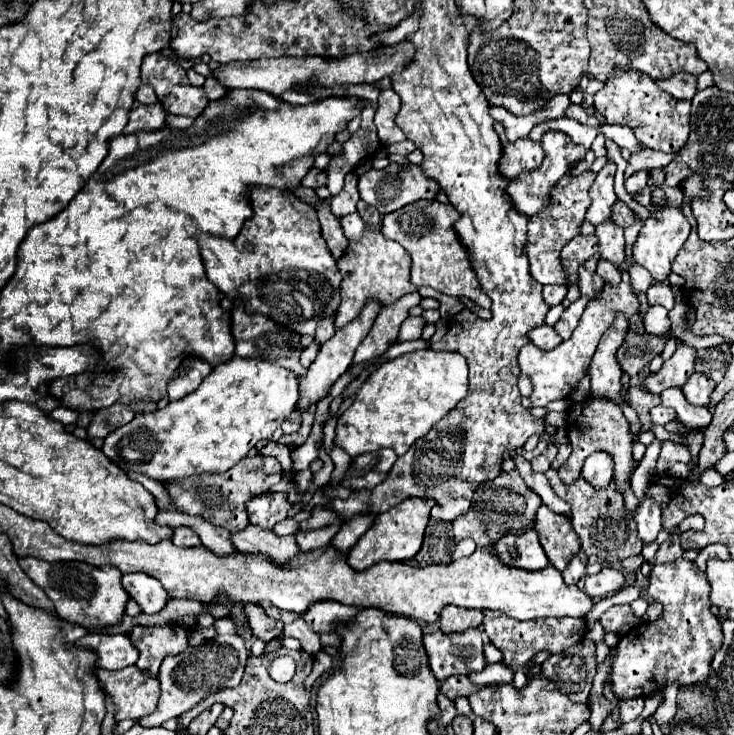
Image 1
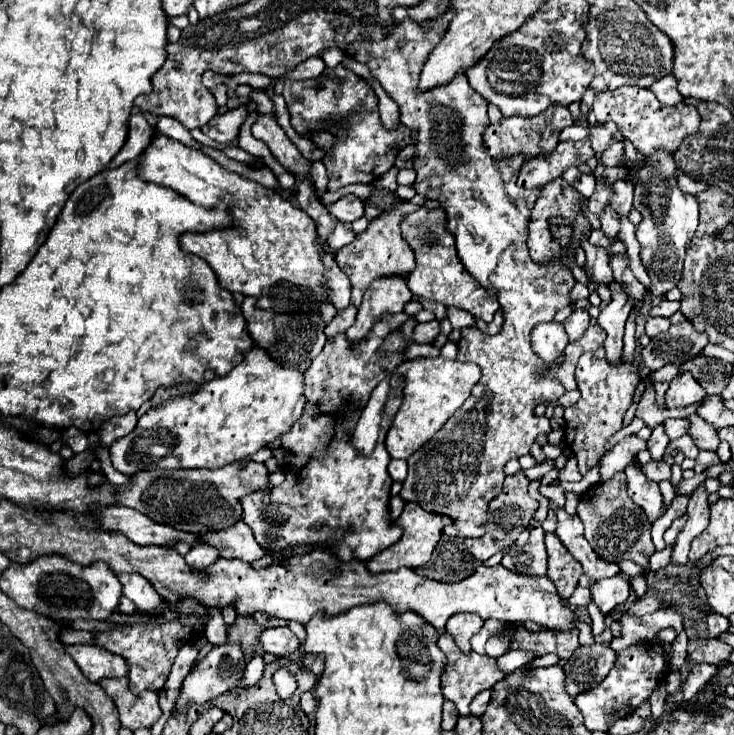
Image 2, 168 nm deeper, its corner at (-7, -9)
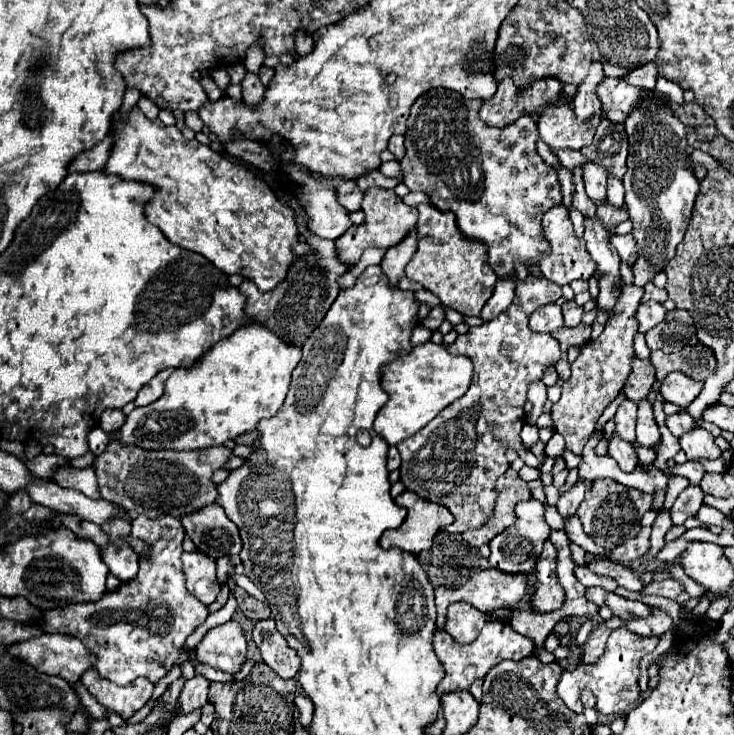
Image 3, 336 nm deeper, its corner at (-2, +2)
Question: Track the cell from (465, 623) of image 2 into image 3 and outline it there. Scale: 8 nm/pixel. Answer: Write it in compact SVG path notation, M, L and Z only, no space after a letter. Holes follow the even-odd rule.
M459 601L449 605L449 615L445 623L445 631L457 641L457 643L471 643L479 635L483 623L487 621L487 615L475 609L471 603Z

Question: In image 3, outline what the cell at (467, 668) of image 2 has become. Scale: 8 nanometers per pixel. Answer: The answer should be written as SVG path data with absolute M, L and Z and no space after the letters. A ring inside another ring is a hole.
M487 621L487 625L481 629L479 637L467 645L459 645L455 639L451 639L445 631L443 633L435 633L435 655L441 661L443 669L445 669L445 677L441 679L441 683L437 685L437 693L451 693L451 691L461 691L461 689L469 689L469 685L475 679L483 679L487 675L487 671L491 667L495 667L497 663L511 659L511 661L521 661L529 655L533 655L535 643L523 635L519 635L517 631L513 631L513 627L507 621Z

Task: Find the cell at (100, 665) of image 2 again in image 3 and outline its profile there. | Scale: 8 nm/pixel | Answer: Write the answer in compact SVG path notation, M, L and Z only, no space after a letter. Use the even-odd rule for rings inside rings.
M43 633L39 637L29 639L29 641L13 643L7 649L7 655L13 657L13 659L19 659L19 661L31 665L31 667L35 667L39 673L55 675L55 677L61 677L61 679L65 679L69 683L79 681L83 671L87 671L95 663L95 657L91 657L91 653L87 653L87 649L83 647L83 643L77 637L61 635L61 633L53 633L53 635Z

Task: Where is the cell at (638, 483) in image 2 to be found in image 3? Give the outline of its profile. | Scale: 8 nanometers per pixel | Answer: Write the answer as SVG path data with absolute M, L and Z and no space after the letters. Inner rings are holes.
M613 433L611 443L609 443L609 455L613 455L613 459L619 463L621 471L625 471L625 473L631 473L637 467L637 455L635 455L631 443L623 441L615 433Z

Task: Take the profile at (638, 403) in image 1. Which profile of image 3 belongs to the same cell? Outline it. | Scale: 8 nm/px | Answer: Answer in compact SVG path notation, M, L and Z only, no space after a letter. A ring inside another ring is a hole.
M633 357L631 367L633 369L631 369L631 375L627 377L627 381L623 385L623 393L627 399L639 403L649 393L651 385L655 383L655 369L649 361L643 361L639 357Z

